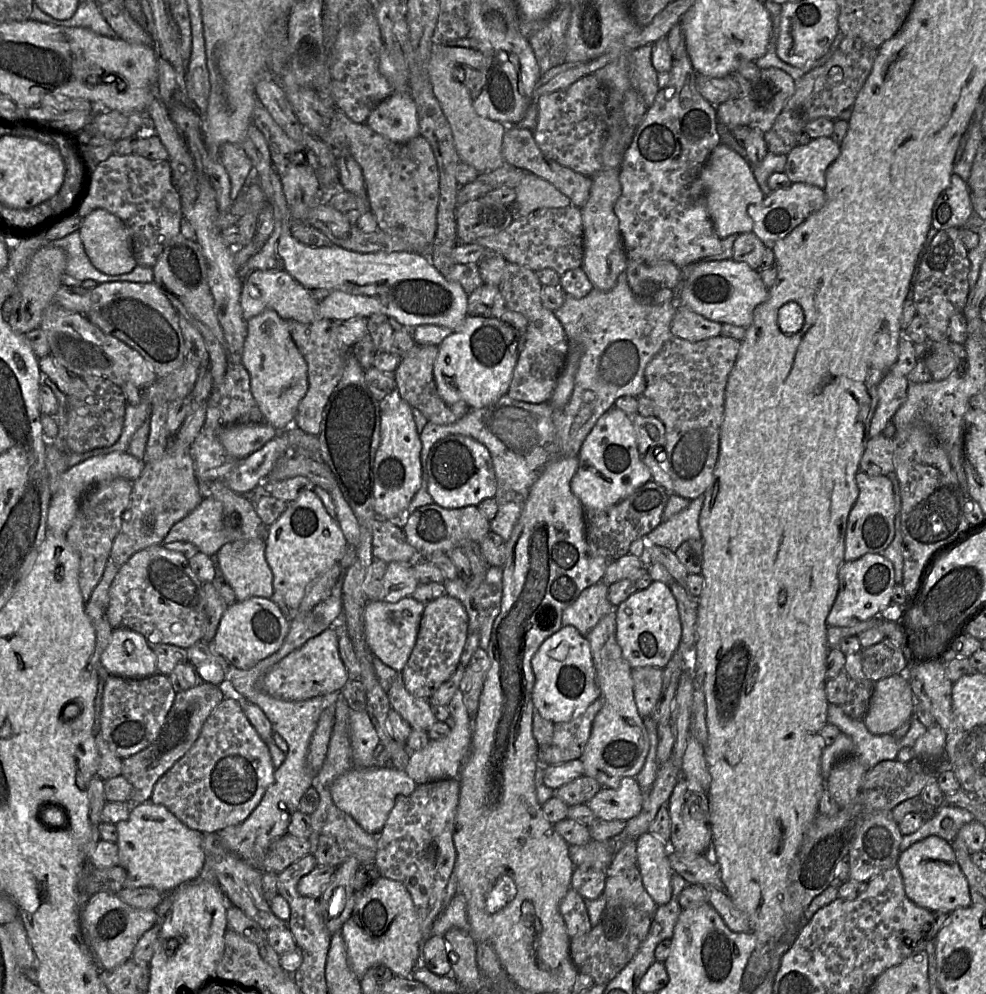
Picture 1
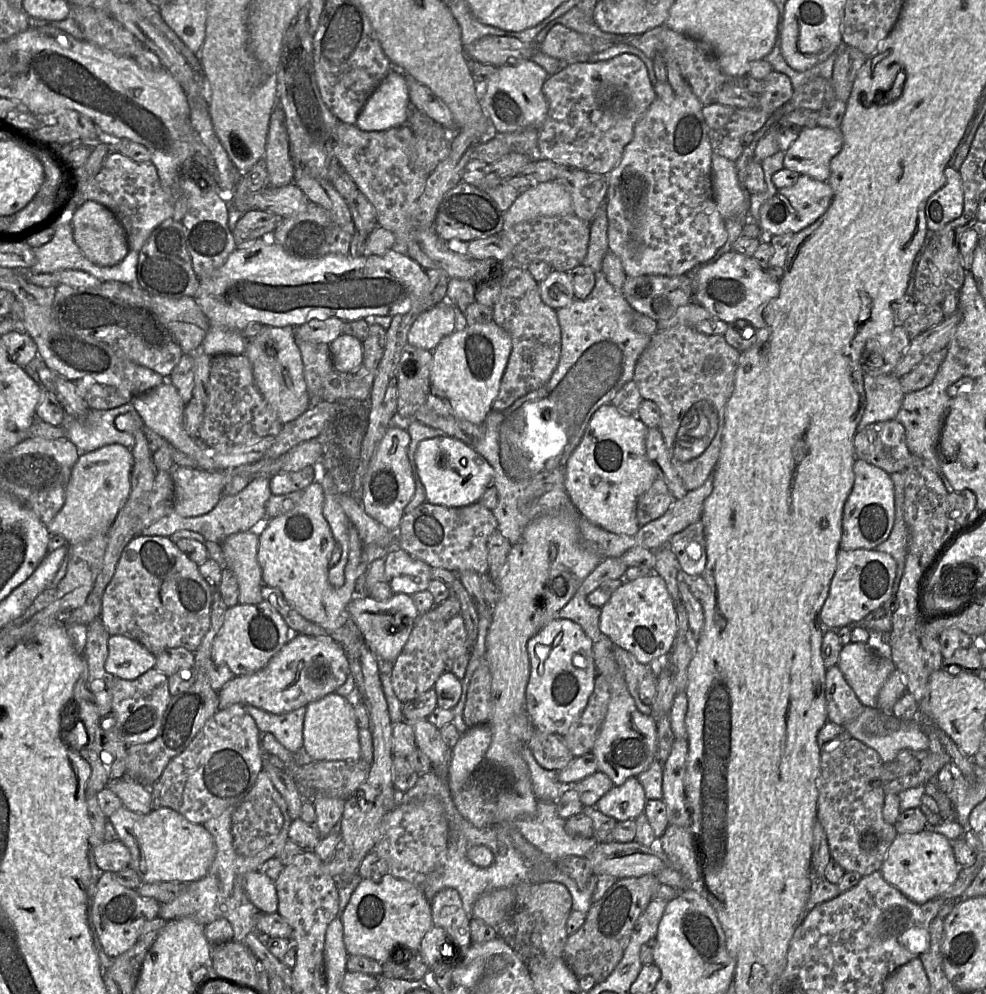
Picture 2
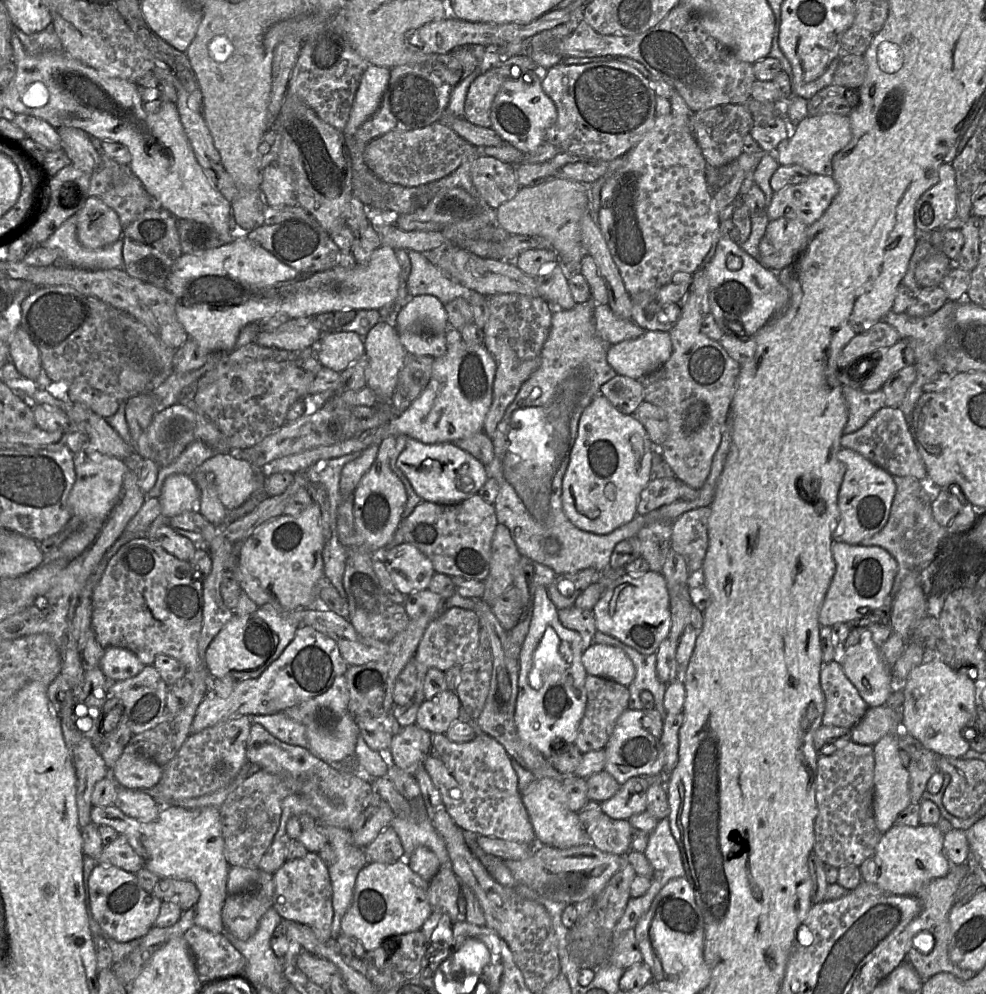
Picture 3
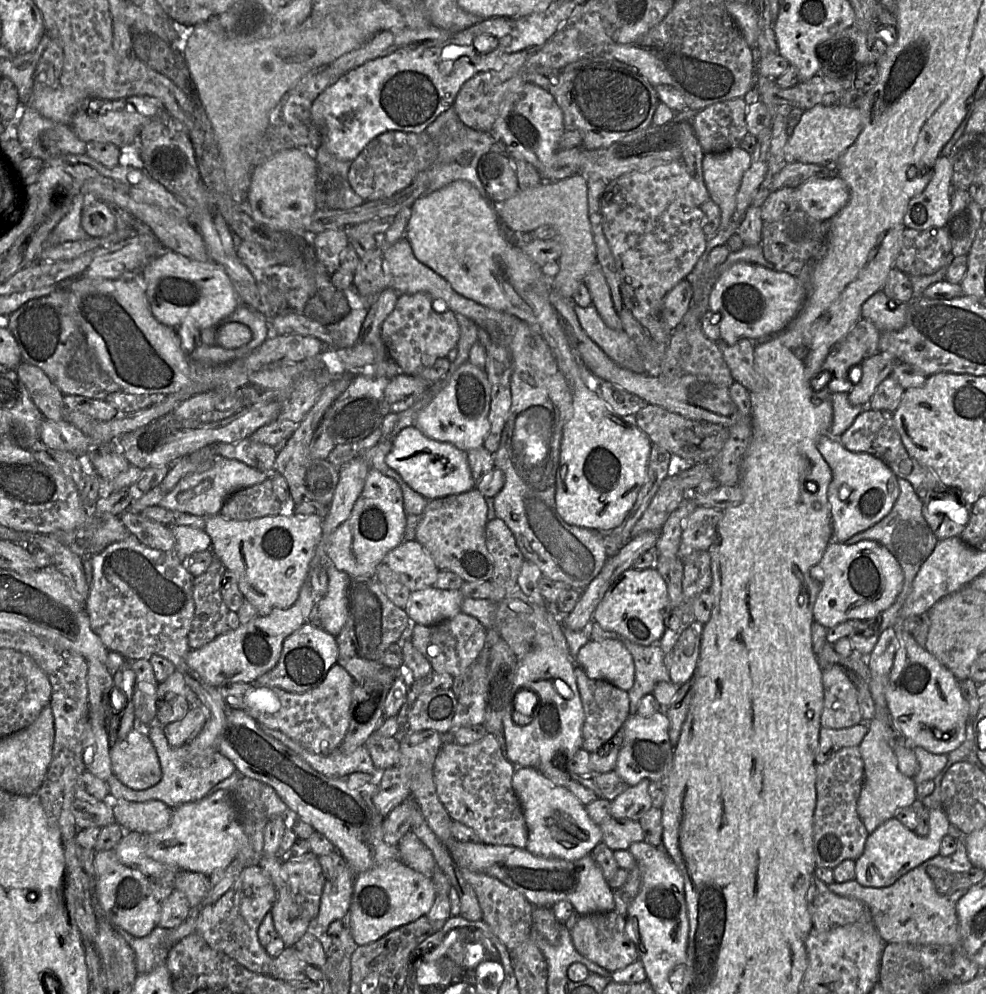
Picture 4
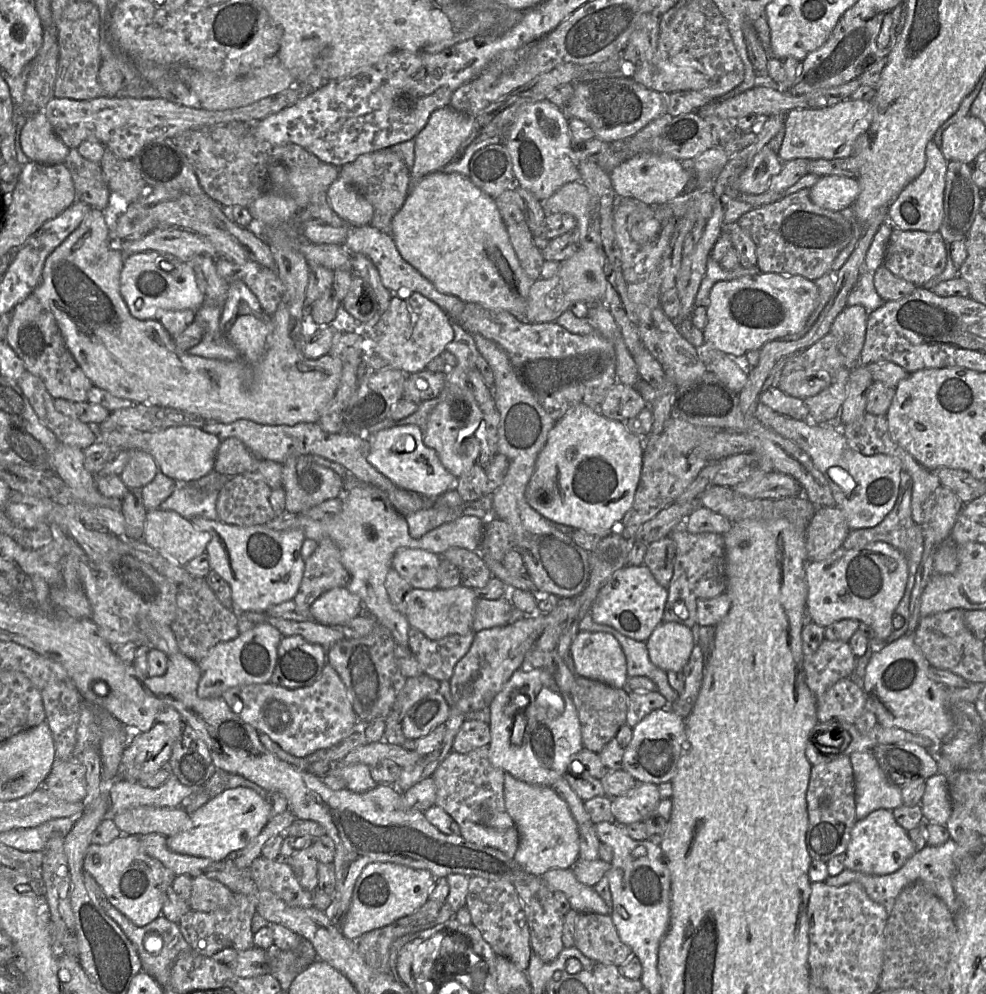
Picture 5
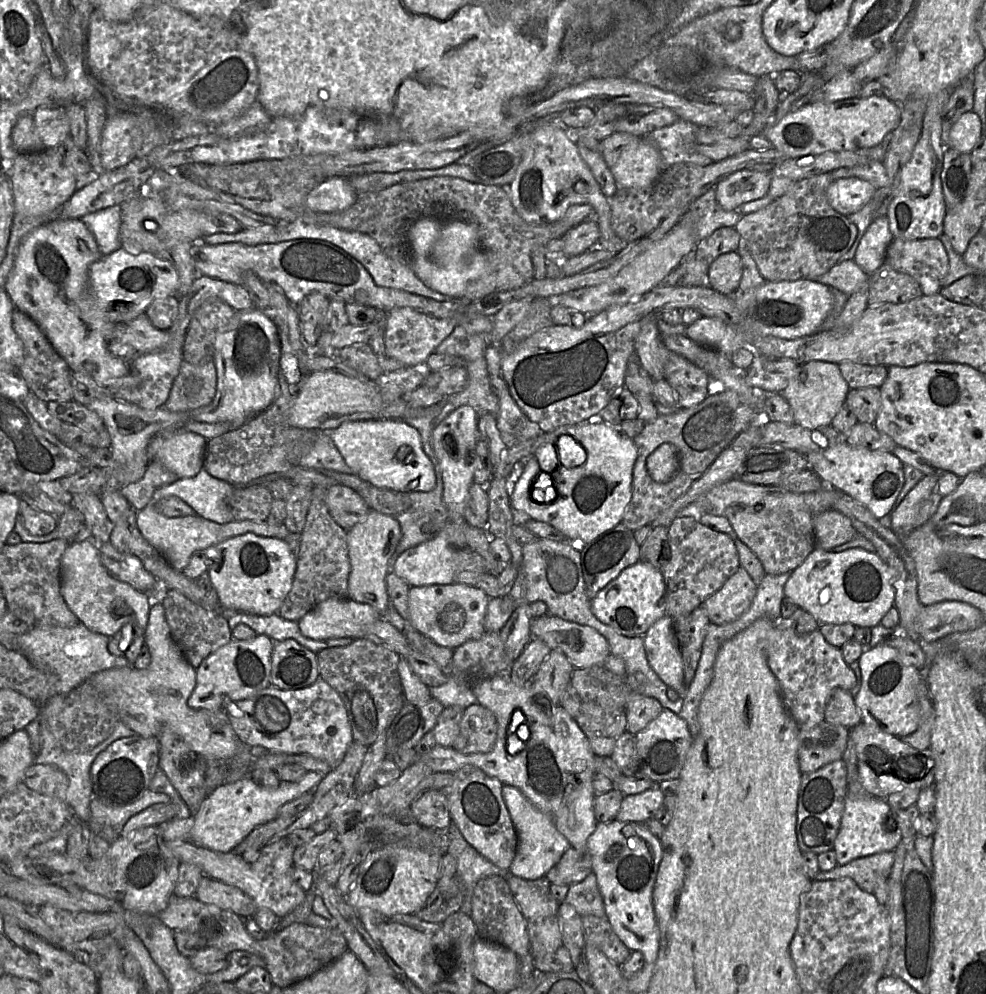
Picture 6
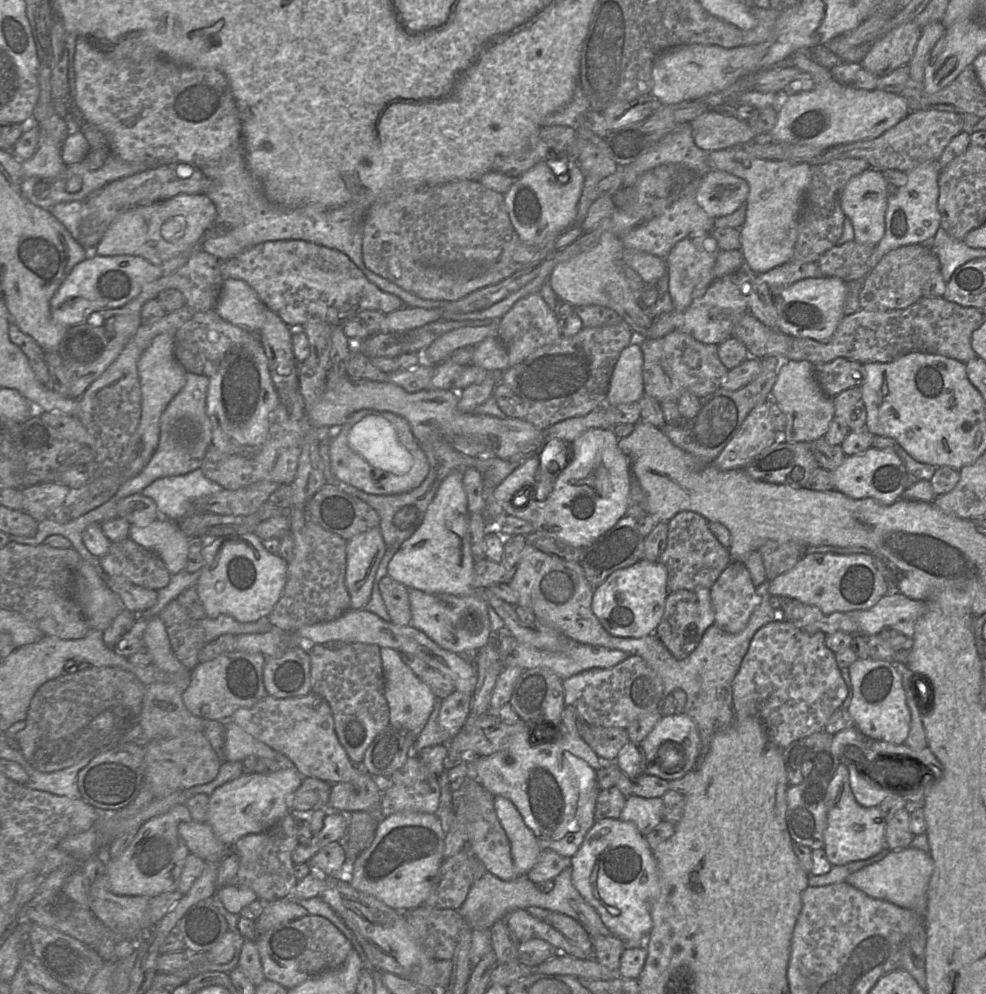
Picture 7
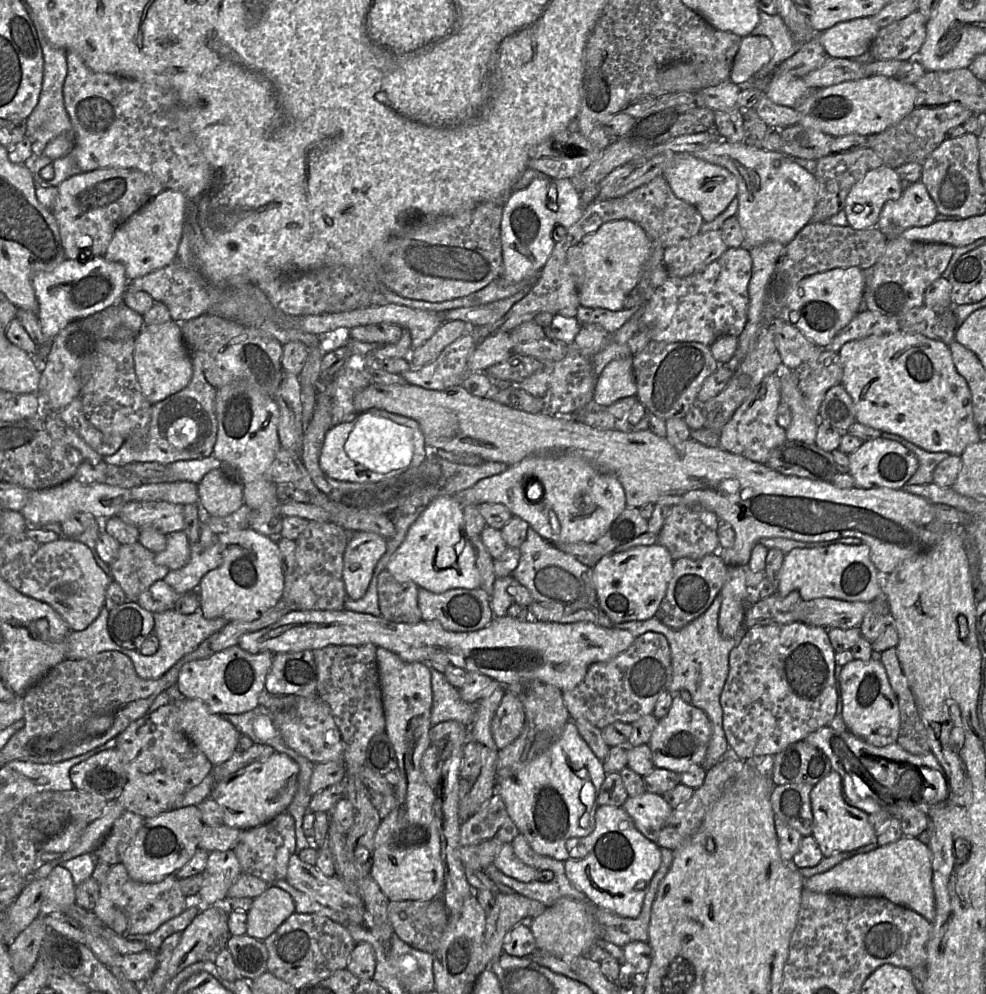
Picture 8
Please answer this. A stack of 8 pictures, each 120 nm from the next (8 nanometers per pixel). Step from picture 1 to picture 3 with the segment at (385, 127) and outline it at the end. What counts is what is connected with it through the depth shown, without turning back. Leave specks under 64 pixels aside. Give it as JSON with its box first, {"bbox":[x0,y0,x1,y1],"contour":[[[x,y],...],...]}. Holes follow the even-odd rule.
{"bbox":[344,65,390,136],"contour":[[[370,65],[362,75],[350,118],[344,129],[345,136],[353,136],[356,130],[379,108],[390,80],[390,69]]]}

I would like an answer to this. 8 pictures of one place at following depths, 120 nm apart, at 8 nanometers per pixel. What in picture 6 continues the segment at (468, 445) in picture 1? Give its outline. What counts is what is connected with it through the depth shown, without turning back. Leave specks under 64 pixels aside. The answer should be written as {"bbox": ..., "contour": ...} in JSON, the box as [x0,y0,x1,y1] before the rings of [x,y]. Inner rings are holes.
{"bbox":[325,419,434,492],"contour":[[[402,419],[347,421],[325,432],[330,434],[352,474],[360,479],[379,488],[399,492],[425,492],[434,489],[434,465],[423,449],[420,434]]]}

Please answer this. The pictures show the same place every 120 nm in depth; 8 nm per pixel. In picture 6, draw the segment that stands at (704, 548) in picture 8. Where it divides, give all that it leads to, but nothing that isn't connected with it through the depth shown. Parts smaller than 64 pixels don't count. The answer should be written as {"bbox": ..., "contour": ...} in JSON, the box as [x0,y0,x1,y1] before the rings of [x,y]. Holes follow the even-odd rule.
{"bbox":[661,516,740,618],"contour":[[[693,516],[677,517],[668,526],[669,562],[661,567],[666,590],[665,613],[671,618],[690,614],[717,592],[740,567],[734,539],[702,525]]]}

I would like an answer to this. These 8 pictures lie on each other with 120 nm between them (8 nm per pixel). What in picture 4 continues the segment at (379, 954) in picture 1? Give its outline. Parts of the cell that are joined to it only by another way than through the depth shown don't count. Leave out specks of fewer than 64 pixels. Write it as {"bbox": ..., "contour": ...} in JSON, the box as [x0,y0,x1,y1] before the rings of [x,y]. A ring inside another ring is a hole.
{"bbox":[348,859,436,945],"contour":[[[400,859],[370,868],[356,875],[348,911],[350,933],[357,945],[375,942],[390,931],[426,915],[436,892],[430,876],[406,866]]]}

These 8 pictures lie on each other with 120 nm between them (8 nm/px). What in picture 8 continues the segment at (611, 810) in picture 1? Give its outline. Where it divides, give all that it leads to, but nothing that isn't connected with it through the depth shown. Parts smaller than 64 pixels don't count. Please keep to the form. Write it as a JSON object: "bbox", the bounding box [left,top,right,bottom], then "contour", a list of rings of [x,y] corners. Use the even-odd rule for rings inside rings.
{"bbox":[621,792,673,843],"contour":[[[649,792],[629,796],[621,807],[631,817],[636,829],[654,843],[673,811],[662,795]]]}

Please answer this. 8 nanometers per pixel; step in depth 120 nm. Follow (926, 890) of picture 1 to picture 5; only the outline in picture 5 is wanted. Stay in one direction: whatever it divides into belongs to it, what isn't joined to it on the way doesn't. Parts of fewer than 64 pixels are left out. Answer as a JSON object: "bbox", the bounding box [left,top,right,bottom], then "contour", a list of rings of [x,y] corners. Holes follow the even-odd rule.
{"bbox":[845,773,952,875],"contour":[[[937,773],[925,780],[925,792],[919,805],[927,823],[946,827],[952,812],[952,804],[945,775]],[[878,809],[857,821],[845,852],[845,868],[867,875],[887,875],[899,870],[916,853],[908,832],[894,819],[893,812]]]}

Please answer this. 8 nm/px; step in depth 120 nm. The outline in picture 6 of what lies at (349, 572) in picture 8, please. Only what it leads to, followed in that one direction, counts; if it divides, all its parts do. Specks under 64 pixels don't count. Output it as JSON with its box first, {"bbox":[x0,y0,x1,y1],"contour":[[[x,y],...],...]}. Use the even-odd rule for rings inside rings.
{"bbox":[346,510,401,615],"contour":[[[371,510],[346,534],[350,560],[348,597],[359,603],[369,604],[382,615],[390,604],[386,576],[389,573],[389,560],[401,539],[400,524],[395,516]]]}

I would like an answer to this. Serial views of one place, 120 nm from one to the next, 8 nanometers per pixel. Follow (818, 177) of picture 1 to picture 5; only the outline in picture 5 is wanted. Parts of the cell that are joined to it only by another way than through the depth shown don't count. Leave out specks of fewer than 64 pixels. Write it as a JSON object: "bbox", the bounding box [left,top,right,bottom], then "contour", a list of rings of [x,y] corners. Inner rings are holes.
{"bbox":[778,98,874,162],"contour":[[[849,98],[828,108],[797,108],[785,115],[785,136],[778,152],[782,162],[799,158],[832,160],[854,155],[855,144],[858,138],[871,125],[874,108],[871,101]]]}

